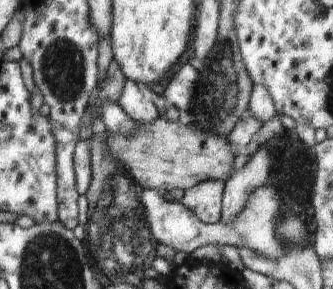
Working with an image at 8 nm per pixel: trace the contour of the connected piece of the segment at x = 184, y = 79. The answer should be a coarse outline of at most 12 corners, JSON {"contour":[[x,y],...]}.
{"contour":[[189,63],[170,77],[164,97],[177,109],[192,106],[198,71]]}

